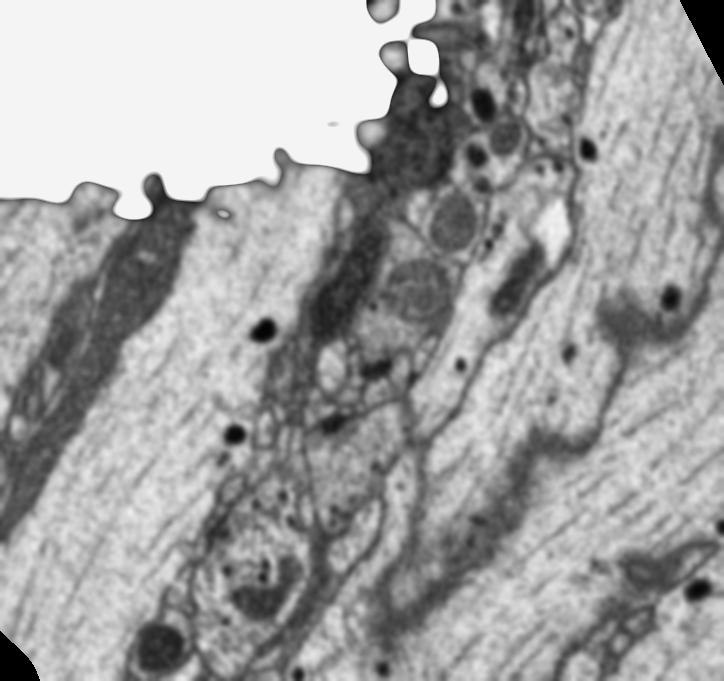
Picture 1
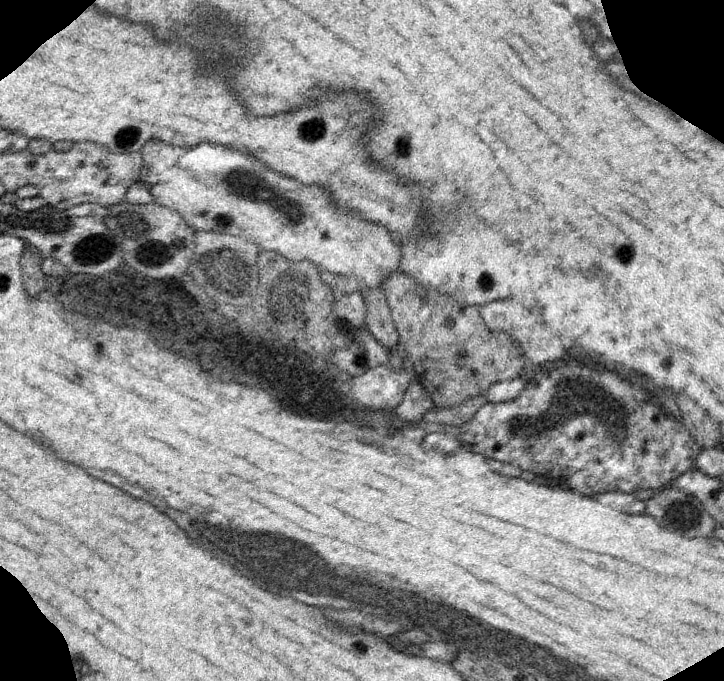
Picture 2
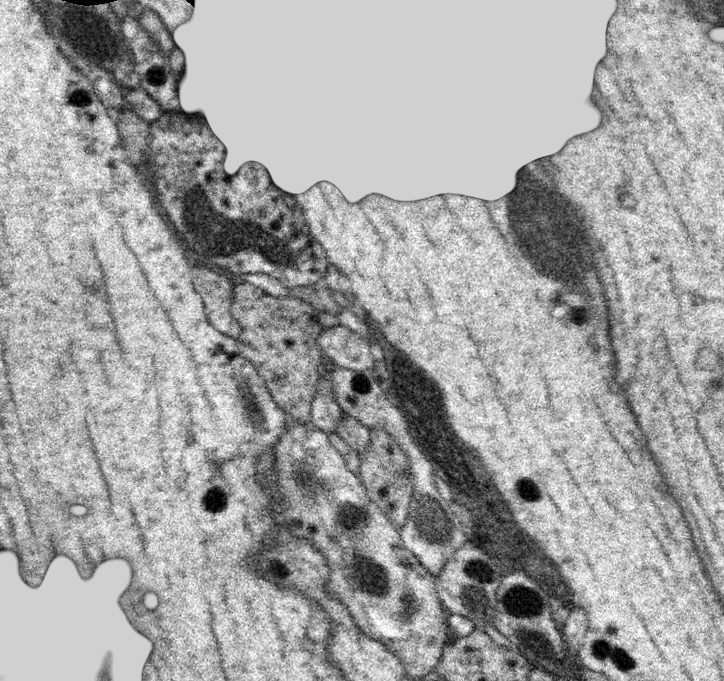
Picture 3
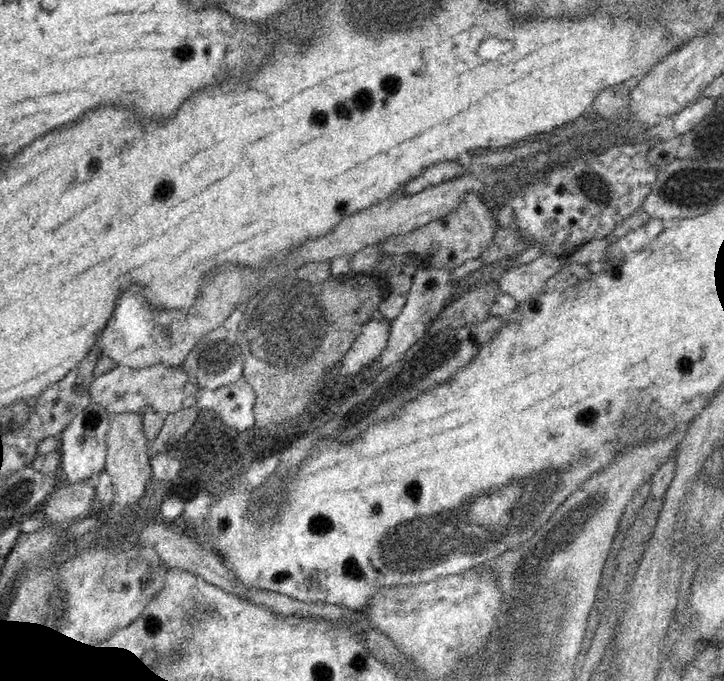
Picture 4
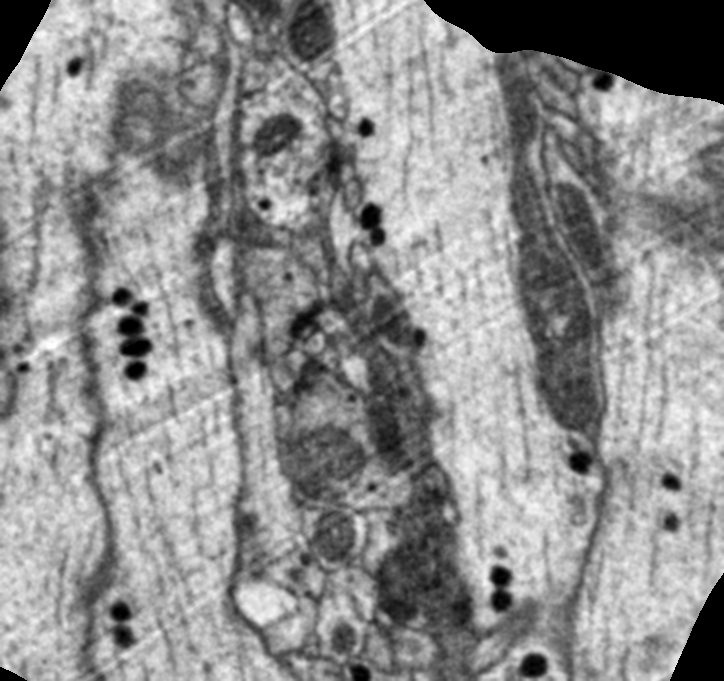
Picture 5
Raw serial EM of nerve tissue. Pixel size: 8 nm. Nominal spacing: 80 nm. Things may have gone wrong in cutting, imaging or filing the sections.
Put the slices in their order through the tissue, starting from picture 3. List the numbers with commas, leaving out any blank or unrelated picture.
3, 2, 1, 5, 4

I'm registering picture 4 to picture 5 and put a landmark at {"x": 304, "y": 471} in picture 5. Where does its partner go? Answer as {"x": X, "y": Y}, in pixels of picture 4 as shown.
{"x": 268, "y": 312}

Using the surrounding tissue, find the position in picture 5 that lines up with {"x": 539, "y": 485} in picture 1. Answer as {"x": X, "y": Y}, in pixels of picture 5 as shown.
{"x": 116, "y": 406}

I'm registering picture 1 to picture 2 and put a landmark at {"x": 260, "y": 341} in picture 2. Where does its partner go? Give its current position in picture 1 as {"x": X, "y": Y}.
{"x": 382, "y": 258}

